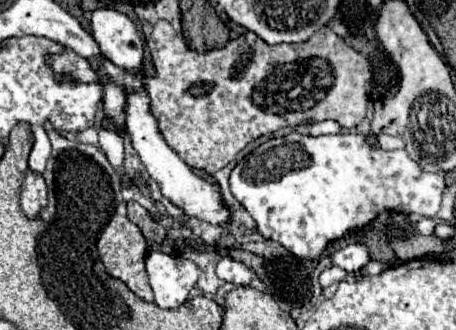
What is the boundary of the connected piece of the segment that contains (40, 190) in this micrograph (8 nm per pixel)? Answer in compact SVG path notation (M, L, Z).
M30 171L28 179L22 183L22 197L20 207L28 219L40 219L42 209L48 205L48 187L40 173Z

